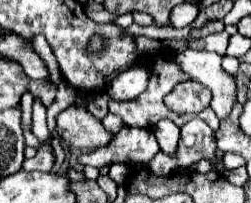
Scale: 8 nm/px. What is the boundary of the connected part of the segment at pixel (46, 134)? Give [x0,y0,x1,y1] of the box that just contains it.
[33,100,51,140]

